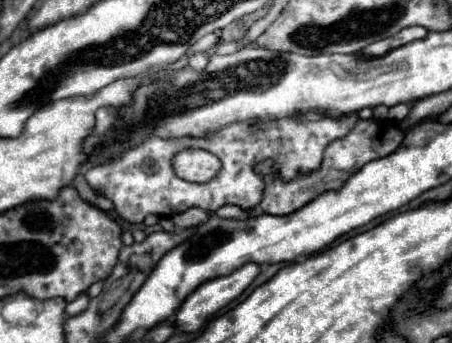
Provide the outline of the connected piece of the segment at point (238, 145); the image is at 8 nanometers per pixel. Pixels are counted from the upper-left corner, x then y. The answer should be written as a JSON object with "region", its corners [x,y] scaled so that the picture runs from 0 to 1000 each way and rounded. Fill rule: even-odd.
{"region":[[[657,327],[617,350],[538,350],[511,356],[493,373],[462,385],[454,397],[405,397],[405,402],[321,402],[303,426],[277,437],[241,478],[201,484],[188,496],[188,525],[197,542],[250,589],[254,624],[285,647],[312,653],[321,630],[369,630],[383,636],[427,601],[454,618],[480,618],[489,601],[520,595],[533,606],[564,606],[582,577],[586,513],[564,501],[573,472],[604,472],[604,519],[648,525],[662,507],[688,507],[715,472],[715,443],[728,414],[763,397],[794,338],[785,327],[759,332],[750,344],[728,338],[723,327]],[[405,431],[445,431],[476,449],[489,466],[485,507],[454,531],[414,531],[387,519],[378,461]]]}

